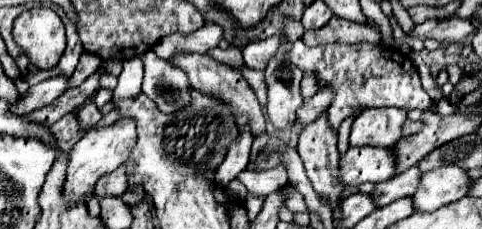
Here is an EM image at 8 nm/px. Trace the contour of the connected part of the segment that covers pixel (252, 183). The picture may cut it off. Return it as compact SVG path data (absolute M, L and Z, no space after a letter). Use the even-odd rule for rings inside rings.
M276 166L272 170L244 170L238 180L248 188L250 194L254 196L268 196L280 186L288 184L288 172L284 166Z

